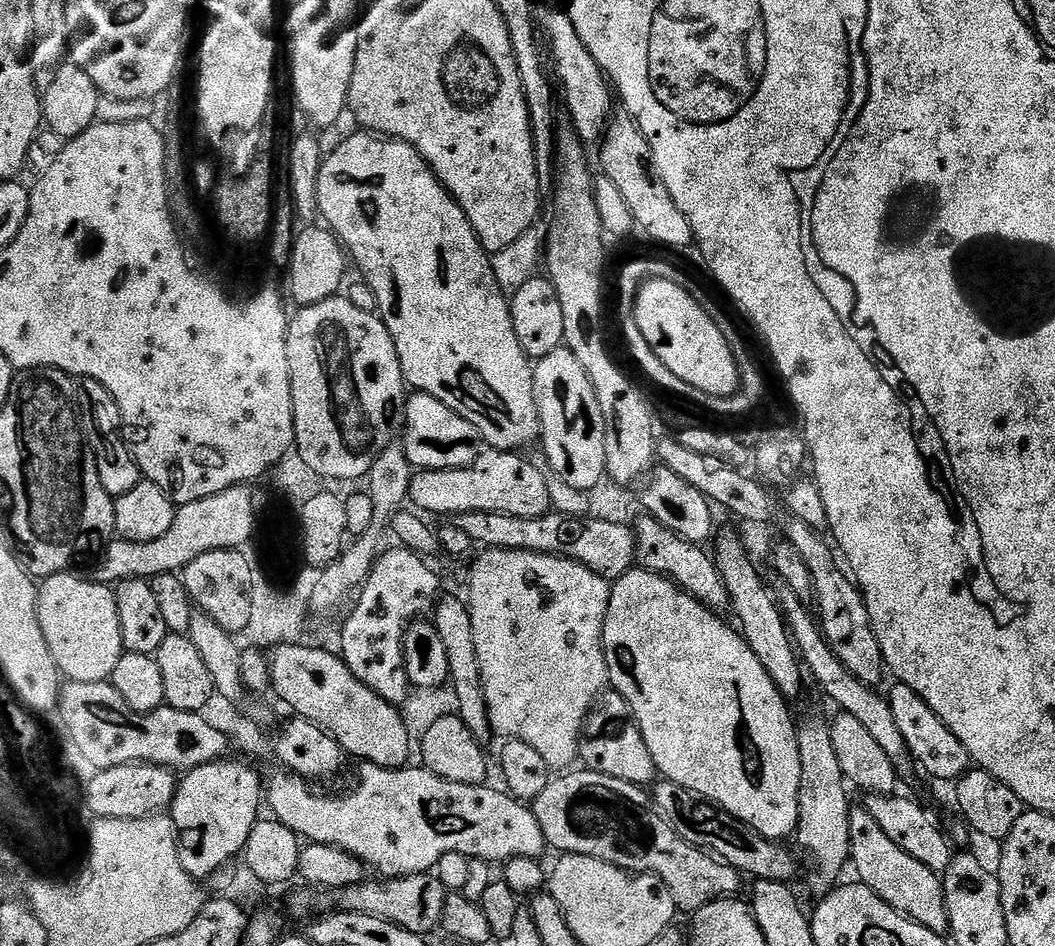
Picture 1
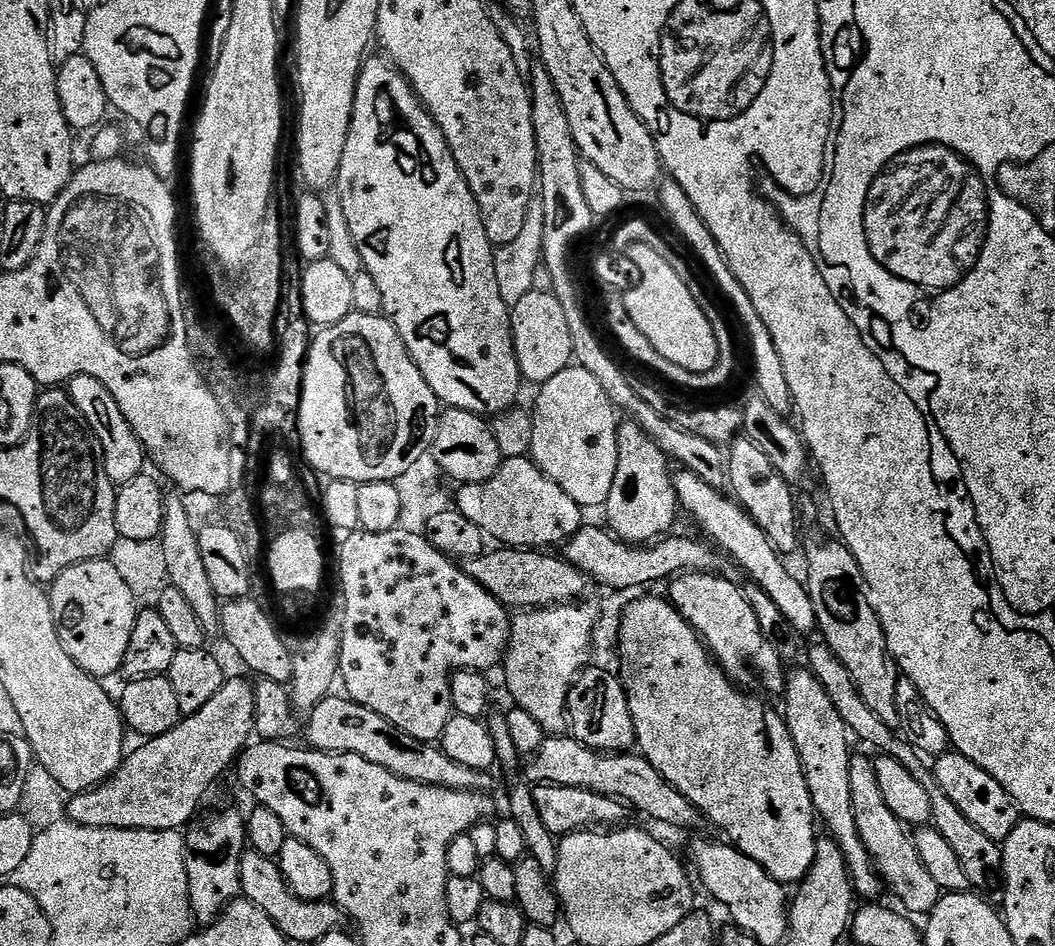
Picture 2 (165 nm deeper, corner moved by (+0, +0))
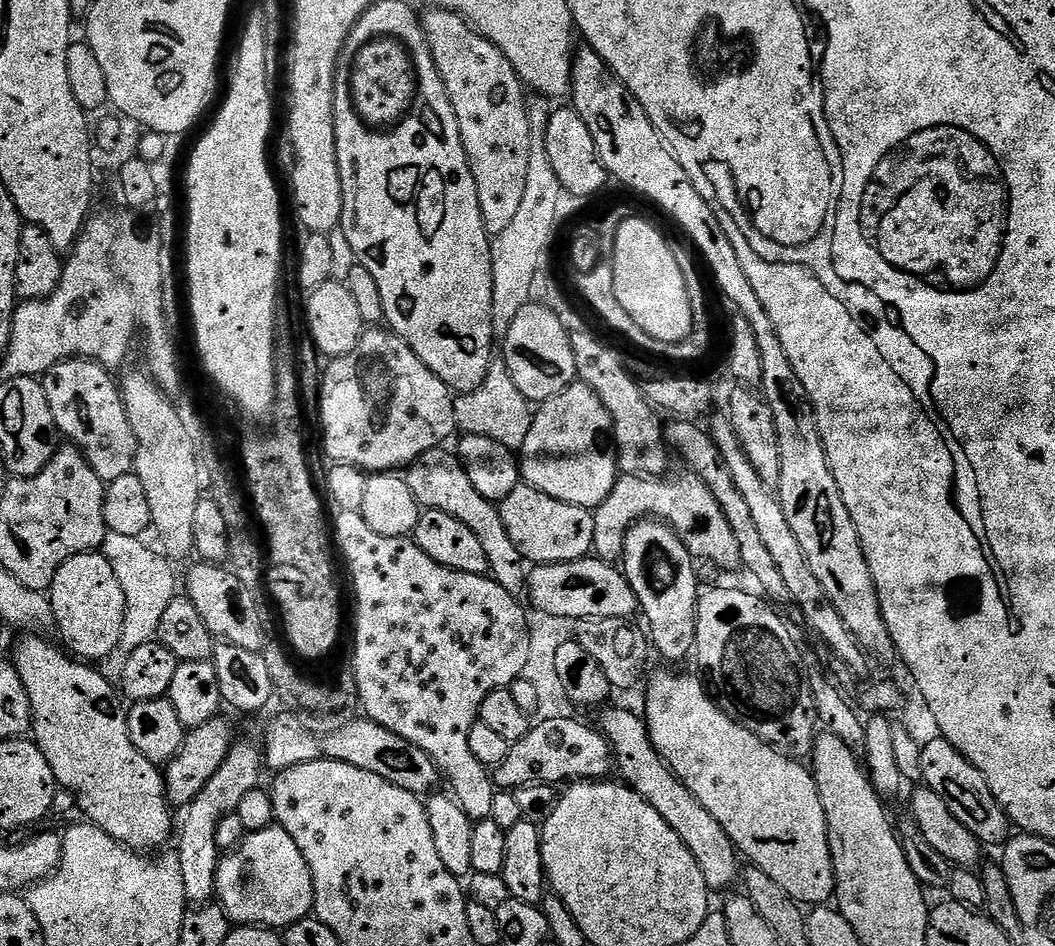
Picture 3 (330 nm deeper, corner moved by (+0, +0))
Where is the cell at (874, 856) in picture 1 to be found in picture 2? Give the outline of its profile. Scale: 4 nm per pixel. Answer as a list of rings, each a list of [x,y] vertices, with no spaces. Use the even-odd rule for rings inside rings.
[[[853,755],[850,762],[850,802],[854,802],[854,818],[858,822],[858,838],[862,838],[862,846],[866,846],[866,854],[870,854],[872,864],[876,868],[881,881],[901,900],[903,911],[908,914],[912,912],[924,912],[930,914],[936,909],[936,903],[940,901],[942,890],[934,878],[930,878],[930,873],[926,871],[926,866],[922,866],[922,858],[918,858],[918,850],[913,833],[909,831],[903,822],[886,806],[886,801],[882,799],[882,789],[878,786],[878,774],[876,773],[875,759],[870,755]]]

